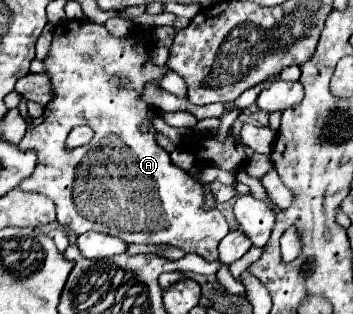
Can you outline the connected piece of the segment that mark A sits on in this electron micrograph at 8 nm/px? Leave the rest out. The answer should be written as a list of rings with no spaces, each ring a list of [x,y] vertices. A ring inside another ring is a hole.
[[[65,20],[65,22],[61,22],[59,26],[55,26],[55,30],[53,30],[53,42],[51,42],[49,54],[47,54],[47,58],[43,60],[43,64],[45,64],[45,68],[47,68],[45,72],[47,72],[47,76],[49,76],[49,80],[51,80],[53,98],[51,98],[51,102],[45,106],[43,122],[41,122],[39,126],[35,126],[33,130],[29,130],[29,132],[23,136],[23,140],[19,142],[19,146],[21,146],[23,150],[37,150],[39,162],[37,162],[37,168],[35,168],[33,176],[27,178],[27,180],[23,180],[23,182],[19,184],[19,188],[25,190],[25,192],[43,194],[43,196],[47,196],[49,200],[53,200],[55,210],[57,210],[57,224],[61,224],[63,228],[67,228],[67,230],[71,230],[71,232],[75,232],[75,234],[81,234],[81,232],[87,232],[87,230],[95,230],[95,232],[103,232],[103,234],[109,232],[109,236],[117,236],[117,238],[125,240],[127,244],[129,244],[129,242],[133,242],[133,244],[167,244],[167,246],[177,246],[177,248],[181,248],[181,250],[185,250],[185,252],[201,254],[201,256],[207,258],[207,260],[217,260],[217,244],[219,244],[221,238],[229,232],[229,224],[227,224],[225,216],[223,216],[217,208],[207,210],[207,212],[201,208],[201,204],[203,204],[203,190],[201,190],[201,184],[197,184],[185,170],[177,168],[177,166],[171,162],[169,152],[157,144],[157,138],[155,138],[155,136],[157,136],[157,130],[153,128],[153,120],[155,120],[161,112],[159,112],[157,106],[153,106],[153,104],[149,104],[149,102],[143,100],[143,86],[145,86],[147,82],[153,82],[155,86],[159,86],[159,80],[161,80],[167,72],[171,72],[167,66],[157,66],[157,64],[153,64],[151,50],[153,50],[153,34],[147,32],[147,30],[135,30],[135,32],[131,32],[131,34],[125,36],[125,38],[115,38],[113,34],[107,32],[105,26],[93,24],[93,22],[87,22],[87,20]],[[113,78],[125,78],[125,80],[127,80],[127,86],[115,84]],[[75,126],[89,126],[89,128],[93,128],[95,136],[93,136],[93,140],[91,140],[89,144],[69,150],[69,148],[65,146],[65,140],[67,140],[69,130],[75,128]]]

